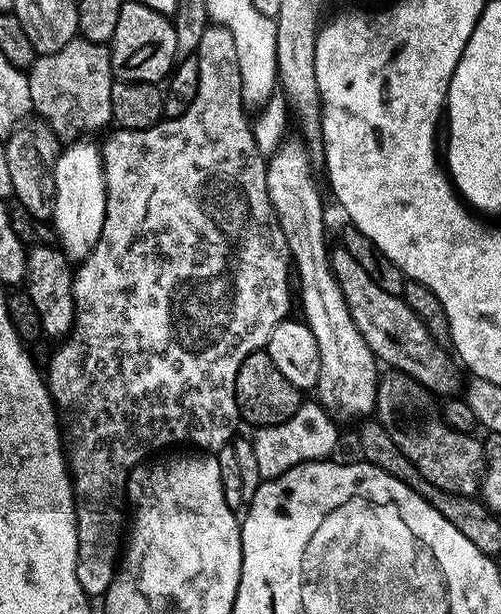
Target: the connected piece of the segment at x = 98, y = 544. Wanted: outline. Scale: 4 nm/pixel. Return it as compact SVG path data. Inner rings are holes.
M214 23L208 24L205 35L201 35L201 43L197 50L199 58L199 82L197 83L197 95L193 99L193 103L188 107L180 117L168 117L159 122L159 124L149 127L148 129L120 129L114 130L115 134L108 139L107 142L102 142L101 152L103 154L103 174L105 175L105 187L107 188L107 198L105 199L105 223L101 227L101 239L97 239L97 247L93 247L93 251L84 261L78 262L77 268L74 270L71 279L71 290L73 291L73 303L75 304L75 326L72 327L71 332L67 334L63 345L60 349L56 348L51 354L51 361L45 366L45 380L47 382L47 390L51 392L51 398L55 404L55 411L59 414L59 424L61 432L65 438L65 449L67 454L67 468L71 475L71 490L75 493L75 518L77 519L77 535L79 536L79 546L77 547L77 583L81 583L81 591L87 593L88 598L102 597L106 594L108 587L111 586L111 581L116 575L117 566L121 561L121 546L125 541L125 513L123 517L123 505L125 509L125 502L127 501L127 480L131 472L144 464L148 460L147 457L154 449L163 449L166 445L179 445L184 441L187 447L194 447L199 451L218 451L226 449L232 444L233 438L236 436L235 428L241 425L241 418L239 415L239 408L237 407L237 399L235 398L235 384L237 383L237 371L241 371L241 363L245 363L245 359L250 353L260 352L266 346L269 335L273 335L273 327L277 327L277 323L288 320L291 309L291 301L293 305L293 262L291 259L291 252L287 246L285 235L281 231L281 227L275 218L273 207L269 203L269 191L267 190L267 161L264 154L260 153L257 143L255 142L255 131L252 122L247 121L247 113L249 113L248 106L243 103L243 88L241 87L241 67L237 63L237 43L233 39L233 35L229 35L229 31L225 27L216 25Z

